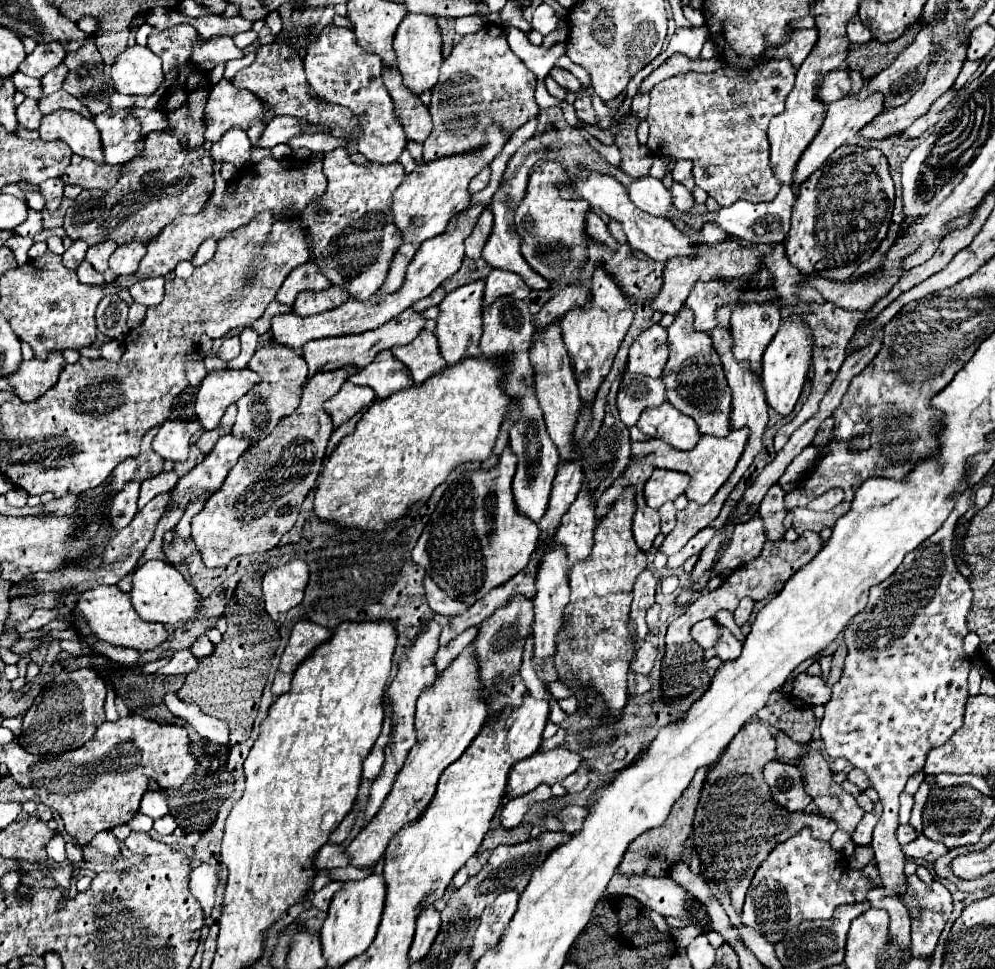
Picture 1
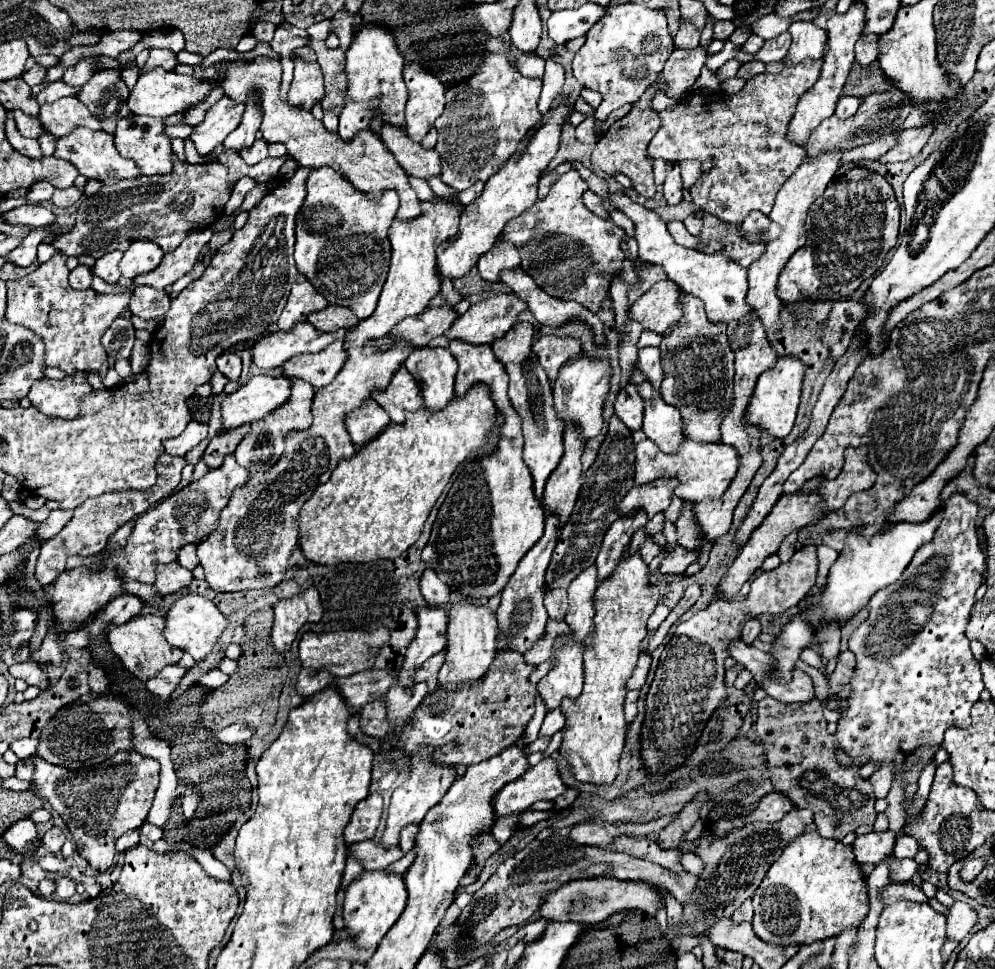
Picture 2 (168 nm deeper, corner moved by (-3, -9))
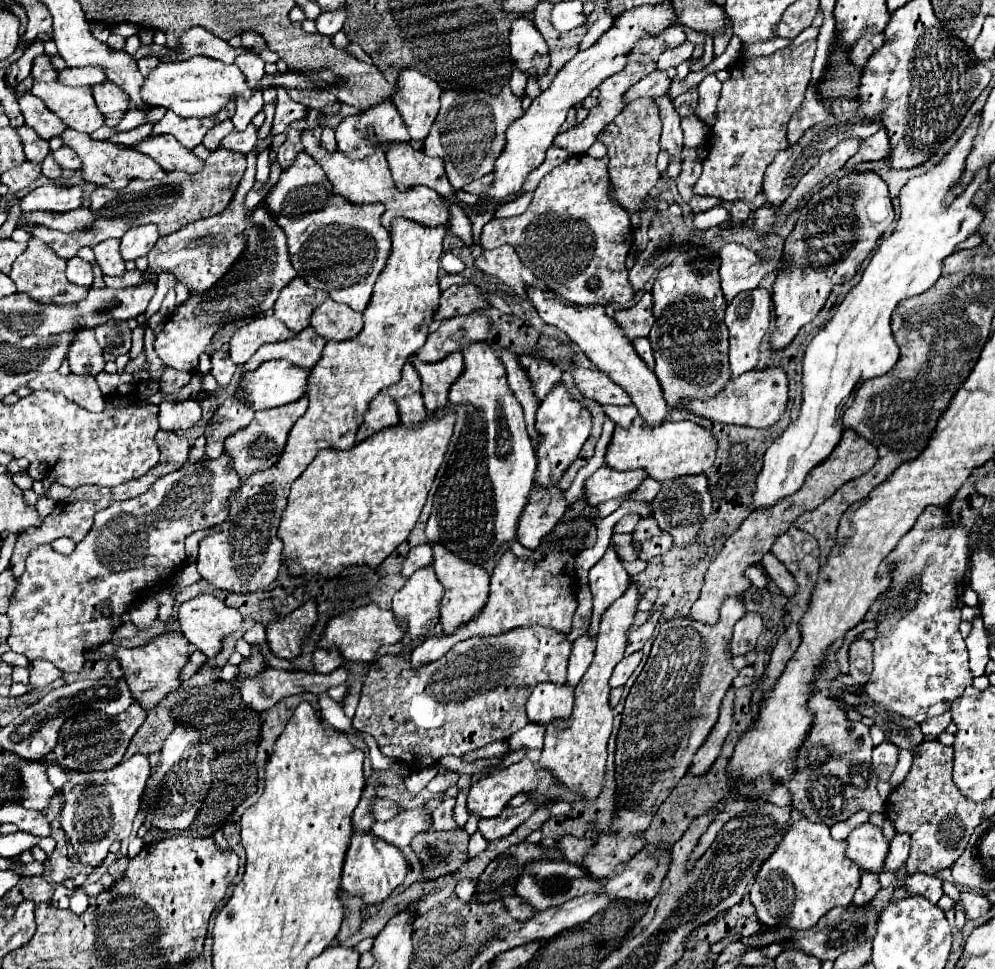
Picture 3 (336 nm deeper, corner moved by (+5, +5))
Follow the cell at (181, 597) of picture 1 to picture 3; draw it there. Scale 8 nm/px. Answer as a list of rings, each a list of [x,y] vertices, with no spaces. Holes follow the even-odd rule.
[[[200,594],[188,602],[182,602],[178,606],[178,618],[176,622],[180,624],[180,632],[184,638],[188,638],[190,644],[194,644],[206,658],[214,658],[216,652],[222,648],[222,638],[230,632],[236,632],[242,624],[242,614],[236,608],[226,606],[222,600],[218,600],[212,594]]]

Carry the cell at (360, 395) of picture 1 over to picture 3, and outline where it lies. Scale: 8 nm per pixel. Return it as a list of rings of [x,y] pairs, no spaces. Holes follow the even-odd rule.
[[[378,394],[378,398],[372,398],[372,402],[368,404],[364,422],[360,424],[360,430],[356,434],[356,442],[366,440],[386,426],[394,426],[394,422],[398,424],[398,408],[394,406],[394,400],[390,396]]]

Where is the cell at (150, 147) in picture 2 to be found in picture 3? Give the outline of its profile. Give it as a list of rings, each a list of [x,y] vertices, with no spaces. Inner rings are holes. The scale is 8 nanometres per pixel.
[[[162,134],[162,136],[146,136],[144,140],[132,146],[138,152],[150,156],[162,170],[188,170],[198,172],[202,168],[202,160],[196,158],[190,150],[186,150],[176,138]]]

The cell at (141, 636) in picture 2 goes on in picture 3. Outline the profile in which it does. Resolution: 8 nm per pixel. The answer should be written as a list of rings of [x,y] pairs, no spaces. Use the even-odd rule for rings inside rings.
[[[164,632],[156,636],[154,640],[138,646],[138,648],[124,648],[116,646],[114,656],[120,662],[120,668],[124,672],[124,680],[134,696],[136,702],[142,704],[144,710],[154,708],[168,692],[176,690],[180,686],[178,672],[184,666],[188,658],[188,640],[178,632]]]

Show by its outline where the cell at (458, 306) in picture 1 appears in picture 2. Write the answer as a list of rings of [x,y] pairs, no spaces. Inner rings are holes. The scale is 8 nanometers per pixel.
[[[450,344],[448,350],[460,366],[456,374],[456,398],[462,398],[476,384],[488,384],[490,396],[504,416],[504,424],[494,454],[468,460],[452,482],[436,516],[430,540],[422,550],[422,560],[436,570],[452,592],[488,600],[506,586],[518,562],[540,540],[544,532],[544,510],[532,490],[530,468],[522,460],[522,418],[506,396],[508,374],[504,366],[496,360],[492,348]]]

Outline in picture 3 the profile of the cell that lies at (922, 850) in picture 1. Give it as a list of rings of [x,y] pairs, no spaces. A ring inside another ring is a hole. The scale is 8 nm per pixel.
[[[872,822],[856,826],[846,838],[846,856],[856,862],[864,872],[882,872],[884,858],[890,850],[890,842],[884,838],[882,830]]]

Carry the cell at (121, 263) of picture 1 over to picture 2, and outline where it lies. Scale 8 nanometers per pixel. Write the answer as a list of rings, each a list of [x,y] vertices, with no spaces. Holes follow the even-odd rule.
[[[136,242],[132,244],[126,252],[124,258],[120,260],[120,272],[124,278],[136,278],[138,274],[146,274],[154,270],[162,262],[162,248],[152,242]]]

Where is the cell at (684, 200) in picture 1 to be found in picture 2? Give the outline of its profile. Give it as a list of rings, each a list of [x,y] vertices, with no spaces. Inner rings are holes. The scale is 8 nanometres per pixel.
[[[676,162],[666,164],[666,182],[664,182],[664,200],[670,206],[676,206],[682,202],[682,176],[680,176],[680,166]]]

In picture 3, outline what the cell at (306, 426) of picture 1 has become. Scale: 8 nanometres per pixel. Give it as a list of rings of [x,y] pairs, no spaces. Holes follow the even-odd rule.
[[[396,218],[390,226],[390,238],[392,238],[392,250],[388,256],[388,262],[384,270],[380,272],[380,278],[376,280],[372,302],[368,302],[366,310],[362,312],[364,328],[356,338],[344,340],[344,342],[326,342],[326,348],[322,352],[320,362],[310,370],[308,380],[308,400],[310,406],[306,414],[292,426],[288,434],[288,442],[284,446],[284,454],[280,456],[280,462],[268,470],[256,470],[256,474],[250,474],[246,480],[242,480],[242,486],[236,494],[230,498],[230,514],[228,520],[220,526],[210,528],[208,536],[200,542],[200,554],[198,554],[198,572],[204,580],[214,584],[216,588],[228,590],[228,592],[256,592],[266,588],[272,580],[278,576],[278,568],[282,564],[282,540],[276,536],[282,514],[286,510],[286,500],[290,494],[292,482],[308,468],[308,464],[316,458],[318,450],[322,448],[338,448],[348,450],[356,444],[356,430],[362,422],[362,412],[368,406],[368,402],[382,390],[400,380],[400,370],[410,354],[414,354],[428,336],[428,324],[432,322],[432,312],[438,306],[440,288],[436,284],[436,276],[440,270],[440,258],[442,258],[442,240],[446,236],[446,226],[420,226],[418,222]]]

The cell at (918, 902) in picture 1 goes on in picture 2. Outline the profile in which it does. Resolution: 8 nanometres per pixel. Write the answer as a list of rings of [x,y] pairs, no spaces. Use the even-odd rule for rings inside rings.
[[[954,902],[954,906],[948,908],[946,920],[948,920],[948,940],[962,940],[978,922],[978,914],[966,902]]]

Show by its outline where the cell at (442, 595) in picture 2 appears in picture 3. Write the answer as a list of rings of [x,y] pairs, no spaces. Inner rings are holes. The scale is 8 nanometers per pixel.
[[[420,544],[410,550],[410,554],[402,566],[402,574],[406,578],[410,578],[416,570],[420,570],[424,566],[432,566],[432,546],[430,544]]]

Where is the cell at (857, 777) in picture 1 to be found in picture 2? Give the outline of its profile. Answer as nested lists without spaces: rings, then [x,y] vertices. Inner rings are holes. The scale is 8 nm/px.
[[[892,768],[876,770],[876,772],[870,776],[870,782],[872,782],[872,786],[874,786],[874,794],[876,794],[878,798],[886,798],[888,792],[890,792],[892,780],[894,780],[894,770],[892,770]]]

